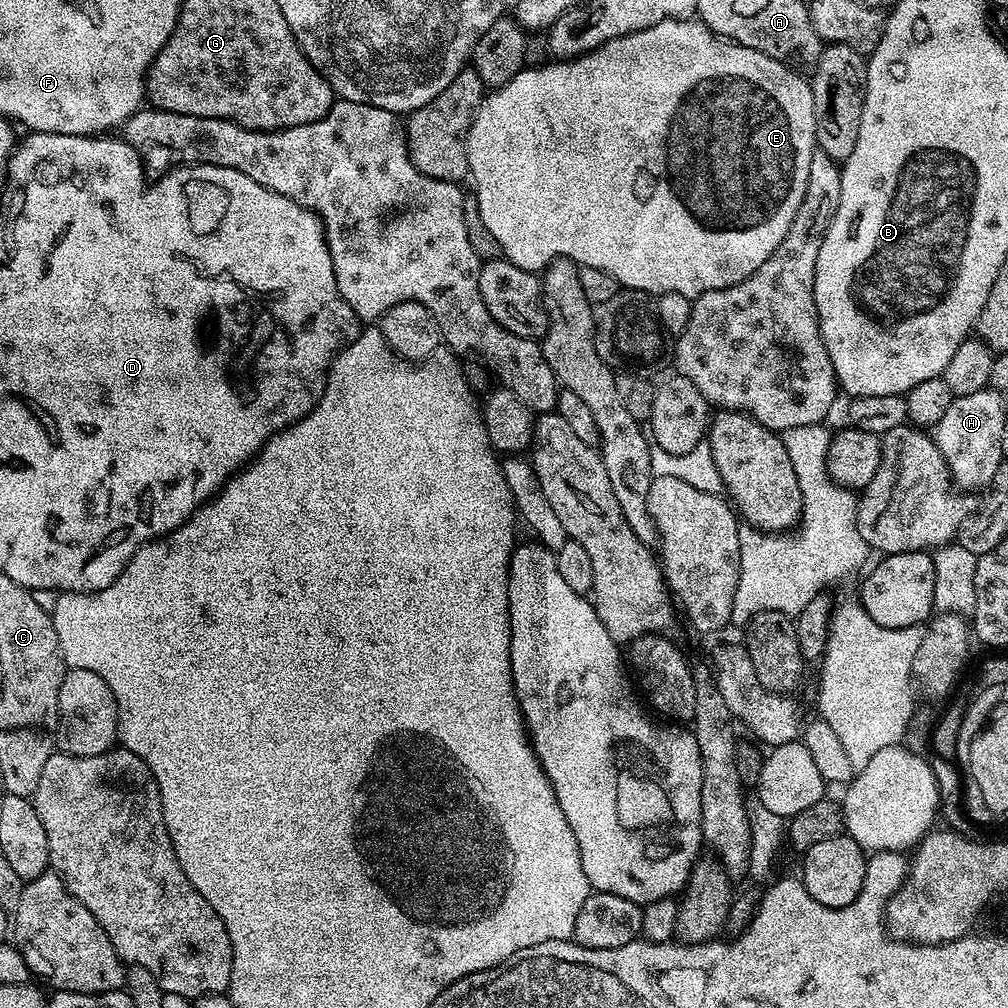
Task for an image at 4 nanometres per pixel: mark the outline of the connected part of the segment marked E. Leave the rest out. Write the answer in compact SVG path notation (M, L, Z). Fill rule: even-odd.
M699 19L691 20L663 20L646 30L631 32L625 36L614 38L602 46L598 46L593 52L585 52L583 56L576 56L572 60L556 60L539 66L525 66L510 82L506 82L501 88L489 91L480 108L476 112L474 122L468 131L468 170L470 181L476 187L474 199L478 210L482 214L482 222L486 222L486 230L494 234L494 242L498 242L503 259L508 260L514 266L518 266L527 272L543 273L548 265L556 260L571 260L580 268L597 268L607 276L613 276L625 289L655 294L655 292L673 292L676 296L688 296L695 298L734 286L750 274L754 274L778 250L782 238L790 230L794 222L794 214L798 214L798 206L802 206L802 198L806 194L806 177L810 175L810 158L817 151L816 143L816 115L814 114L814 98L812 97L812 85L807 79L799 76L799 71L793 70L789 65L778 62L758 50L750 50L746 46L720 36L712 29L707 28Z

